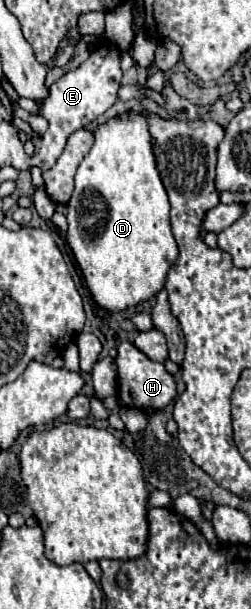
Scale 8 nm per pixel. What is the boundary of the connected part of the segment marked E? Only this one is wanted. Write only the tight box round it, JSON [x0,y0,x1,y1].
[33,44,121,172]

